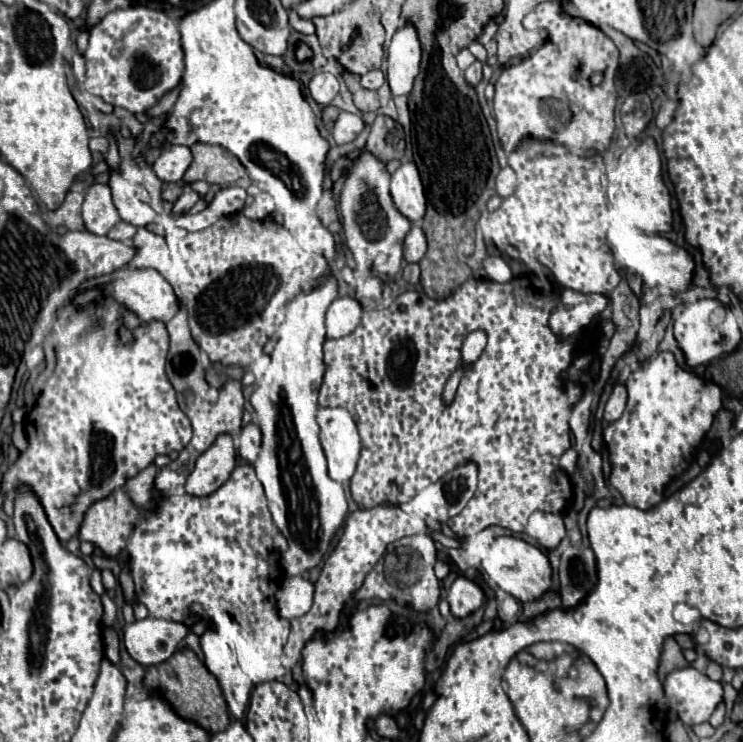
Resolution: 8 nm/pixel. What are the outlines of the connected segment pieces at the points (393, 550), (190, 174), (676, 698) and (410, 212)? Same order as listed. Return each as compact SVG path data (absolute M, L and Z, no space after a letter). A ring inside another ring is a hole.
M420 533L412 537L402 537L390 543L390 547L386 547L384 557L368 573L362 587L352 595L352 599L362 601L362 599L378 597L378 599L390 601L394 597L396 601L396 595L398 595L402 597L402 601L406 599L408 603L412 603L416 611L430 611L432 607L438 605L438 599L440 599L440 581L434 575L434 563L436 563L436 547L430 535Z
M196 143L190 149L194 155L194 161L184 175L186 183L194 183L194 181L202 179L202 181L216 183L216 185L230 185L242 177L242 167L238 167L236 157L226 161L224 147Z
M684 667L664 679L664 693L686 725L704 723L724 699L720 681L712 681L704 671Z
M402 163L396 173L392 175L390 195L394 199L396 209L410 219L412 223L422 221L426 211L426 197L424 187L414 163Z

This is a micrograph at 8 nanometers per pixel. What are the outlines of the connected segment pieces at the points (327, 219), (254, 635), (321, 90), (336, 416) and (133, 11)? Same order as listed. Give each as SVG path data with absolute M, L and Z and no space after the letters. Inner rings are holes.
M324 191L324 197L318 203L318 215L320 215L324 225L330 225L330 223L340 219L338 209L336 209L336 197L332 191Z
M242 463L238 465L230 479L218 489L214 491L212 495L206 495L206 497L196 497L196 495L172 495L172 497L162 497L158 501L158 505L154 507L154 511L150 511L150 515L142 517L142 521L134 527L134 533L128 541L128 555L130 555L130 571L140 571L142 575L142 583L144 583L144 591L152 595L152 601L148 603L148 611L152 617L166 617L166 619L182 619L184 623L190 619L190 607L194 603L198 603L206 617L208 617L208 625L222 637L228 637L234 645L234 651L236 651L236 657L238 657L238 667L252 679L254 685L258 683L266 683L266 681L274 681L280 677L280 657L282 657L282 649L286 645L286 639L290 635L290 621L288 619L282 619L278 615L278 609L274 605L274 594L278 589L278 557L281 561L282 553L278 553L278 549L274 547L274 535L276 535L276 527L274 527L274 521L270 517L270 509L268 509L268 501L266 501L266 495L264 495L264 489L262 489L262 483L258 481L256 477L256 469L252 463Z
M318 73L310 79L308 89L318 105L330 105L338 95L338 79L332 73Z
M320 407L316 421L330 479L350 481L360 457L360 435L354 419L342 407Z
M142 5L116 9L104 19L90 29L90 45L84 53L84 89L114 107L124 107L130 113L146 113L182 79L184 63L178 27L166 13ZM104 19L108 25L104 25Z

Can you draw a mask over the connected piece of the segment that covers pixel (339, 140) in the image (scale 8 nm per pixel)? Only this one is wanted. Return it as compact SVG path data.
M342 111L332 129L332 137L334 137L336 145L344 145L344 143L354 141L362 129L364 129L364 121L358 115Z

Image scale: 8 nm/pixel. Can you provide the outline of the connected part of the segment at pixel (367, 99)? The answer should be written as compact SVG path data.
M360 89L360 91L354 93L354 105L360 111L376 111L380 107L378 93L376 91L370 91L370 89Z

